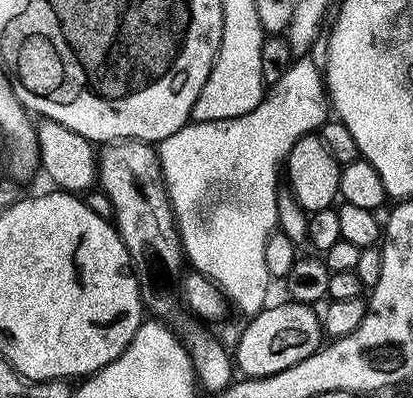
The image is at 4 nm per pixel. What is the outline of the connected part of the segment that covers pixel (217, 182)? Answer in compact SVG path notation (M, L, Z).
M295 58L290 65L290 68L287 69L287 72L284 73L284 77L280 78L280 81L276 81L276 83L269 88L268 94L263 98L262 103L256 108L252 109L252 113L244 113L244 117L232 117L231 119L225 119L224 121L208 121L207 123L196 123L193 121L187 122L185 127L180 128L176 133L172 133L167 137L167 139L161 140L157 144L156 150L158 152L158 163L162 167L162 179L166 182L166 192L168 193L168 197L170 198L170 206L174 209L174 222L178 225L178 235L182 239L182 249L185 255L185 258L188 260L189 266L193 268L195 271L201 271L208 275L210 279L217 284L219 290L222 291L224 296L231 304L234 303L239 307L240 310L246 314L246 317L253 317L258 314L259 311L263 310L267 306L268 300L266 300L266 290L272 286L272 280L270 278L270 274L268 273L268 269L264 265L264 245L268 241L268 237L276 230L278 226L277 219L277 197L280 192L280 185L278 185L278 175L280 179L280 172L283 170L286 154L292 149L292 145L296 142L300 137L304 137L305 135L309 135L311 133L317 132L319 128L321 128L322 124L327 122L328 116L332 111L332 104L328 98L328 92L326 90L326 84L324 82L324 71L321 66L318 67L313 63L313 58Z

